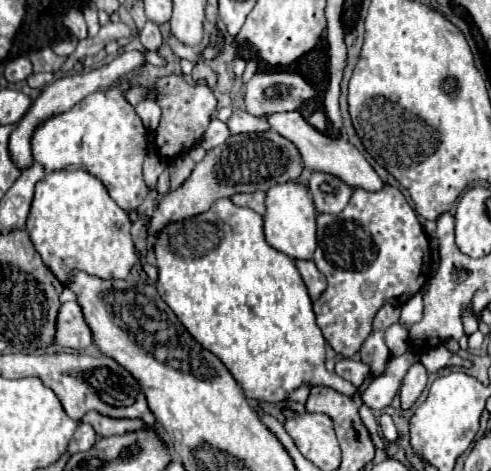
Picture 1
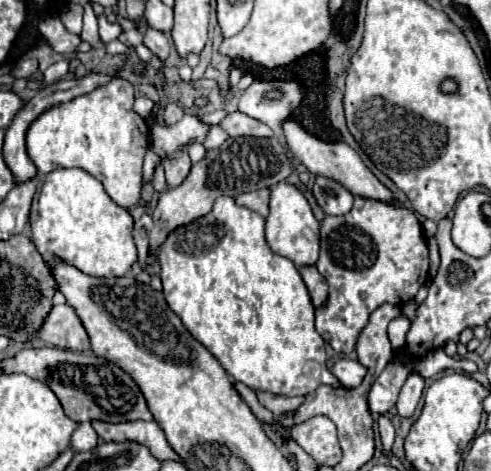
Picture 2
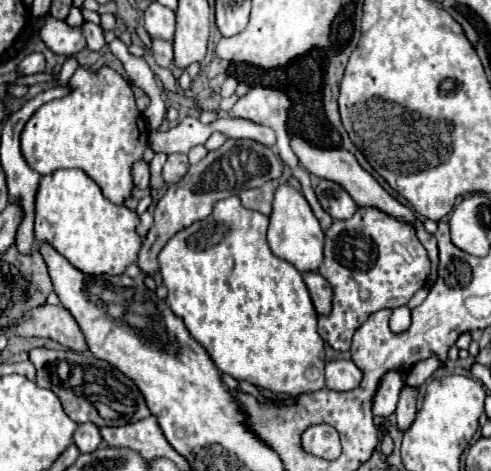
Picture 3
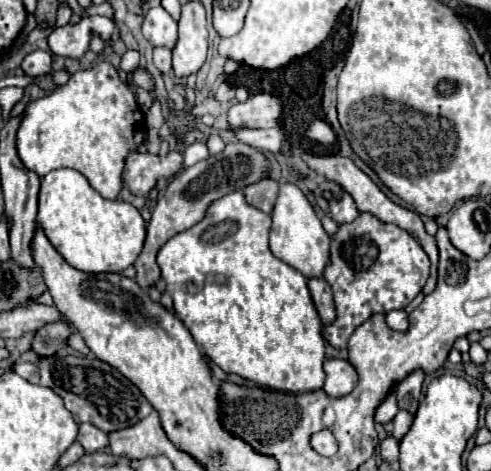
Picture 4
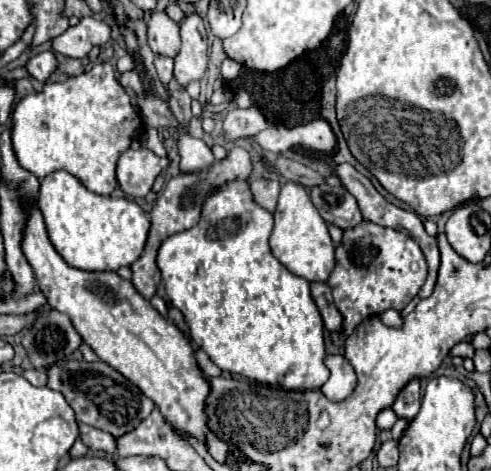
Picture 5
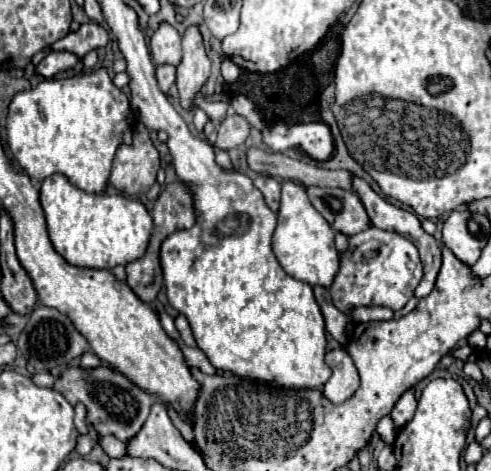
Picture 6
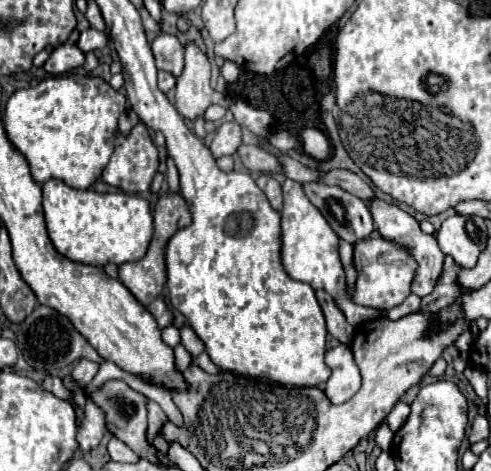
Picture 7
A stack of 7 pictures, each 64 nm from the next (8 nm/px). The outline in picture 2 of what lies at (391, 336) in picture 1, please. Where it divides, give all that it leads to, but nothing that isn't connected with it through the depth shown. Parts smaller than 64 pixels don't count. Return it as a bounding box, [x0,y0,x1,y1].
[388,316,410,350]

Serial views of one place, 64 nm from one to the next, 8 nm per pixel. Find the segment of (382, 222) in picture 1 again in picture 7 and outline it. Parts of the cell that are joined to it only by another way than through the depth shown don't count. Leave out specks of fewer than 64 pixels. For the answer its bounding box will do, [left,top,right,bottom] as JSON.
[352,230,416,310]

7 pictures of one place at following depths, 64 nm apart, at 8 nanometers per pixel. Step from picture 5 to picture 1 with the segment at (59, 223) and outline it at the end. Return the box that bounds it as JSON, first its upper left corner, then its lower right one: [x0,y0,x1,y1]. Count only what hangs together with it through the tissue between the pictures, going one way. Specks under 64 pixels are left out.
[26,170,136,280]

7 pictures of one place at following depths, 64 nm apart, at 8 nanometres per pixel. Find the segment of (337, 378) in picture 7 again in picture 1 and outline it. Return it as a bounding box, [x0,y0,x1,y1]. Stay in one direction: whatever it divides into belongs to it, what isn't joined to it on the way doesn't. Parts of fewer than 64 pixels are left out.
[336,358,370,386]

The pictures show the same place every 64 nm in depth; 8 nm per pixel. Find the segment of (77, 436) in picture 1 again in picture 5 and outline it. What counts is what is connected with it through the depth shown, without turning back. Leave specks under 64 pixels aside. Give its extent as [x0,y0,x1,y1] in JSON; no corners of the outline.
[78,424,116,454]

